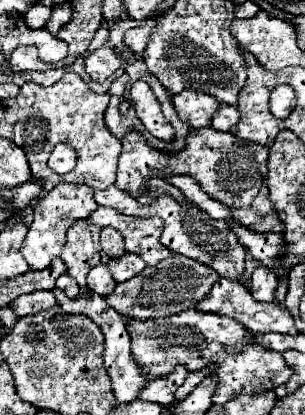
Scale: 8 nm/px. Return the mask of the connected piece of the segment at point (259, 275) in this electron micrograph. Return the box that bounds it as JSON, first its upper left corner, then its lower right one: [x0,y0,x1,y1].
[252,265,278,301]

